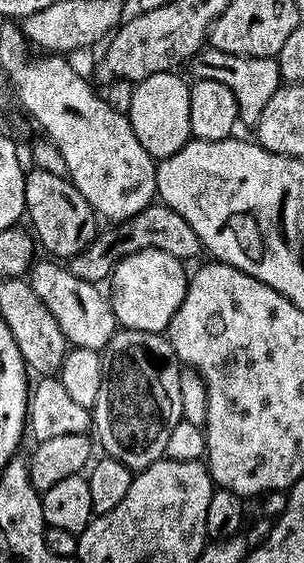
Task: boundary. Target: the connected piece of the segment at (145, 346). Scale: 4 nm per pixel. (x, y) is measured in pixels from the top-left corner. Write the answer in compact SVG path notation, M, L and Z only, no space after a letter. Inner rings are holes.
M115 329L112 340L102 351L100 392L92 408L92 434L102 445L101 453L107 458L120 460L131 472L146 470L166 453L168 436L182 418L180 376L182 370L178 357L165 333L153 334L143 330Z

